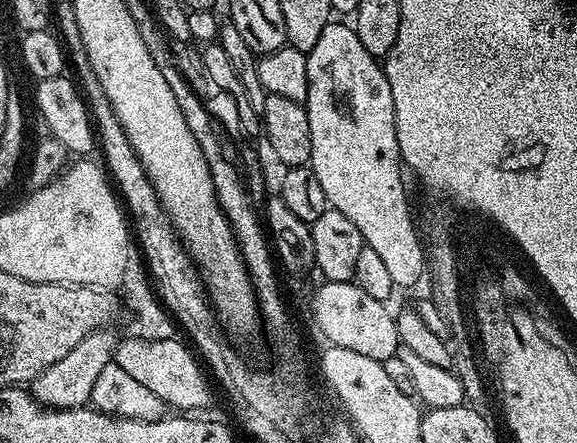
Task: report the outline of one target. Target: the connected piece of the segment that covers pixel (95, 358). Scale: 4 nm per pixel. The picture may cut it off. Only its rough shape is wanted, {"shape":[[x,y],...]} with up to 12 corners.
{"shape":[[119,334],[83,336],[31,383],[42,407],[73,412],[113,362]]}

